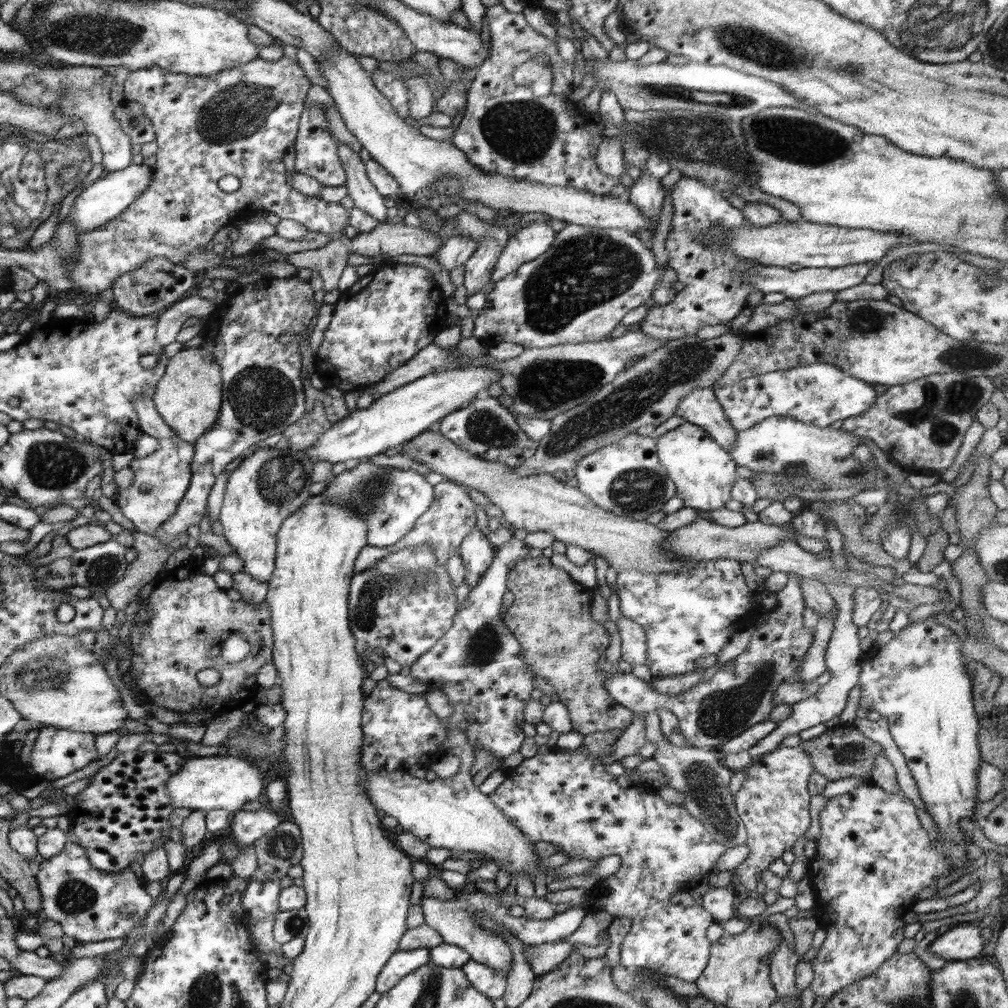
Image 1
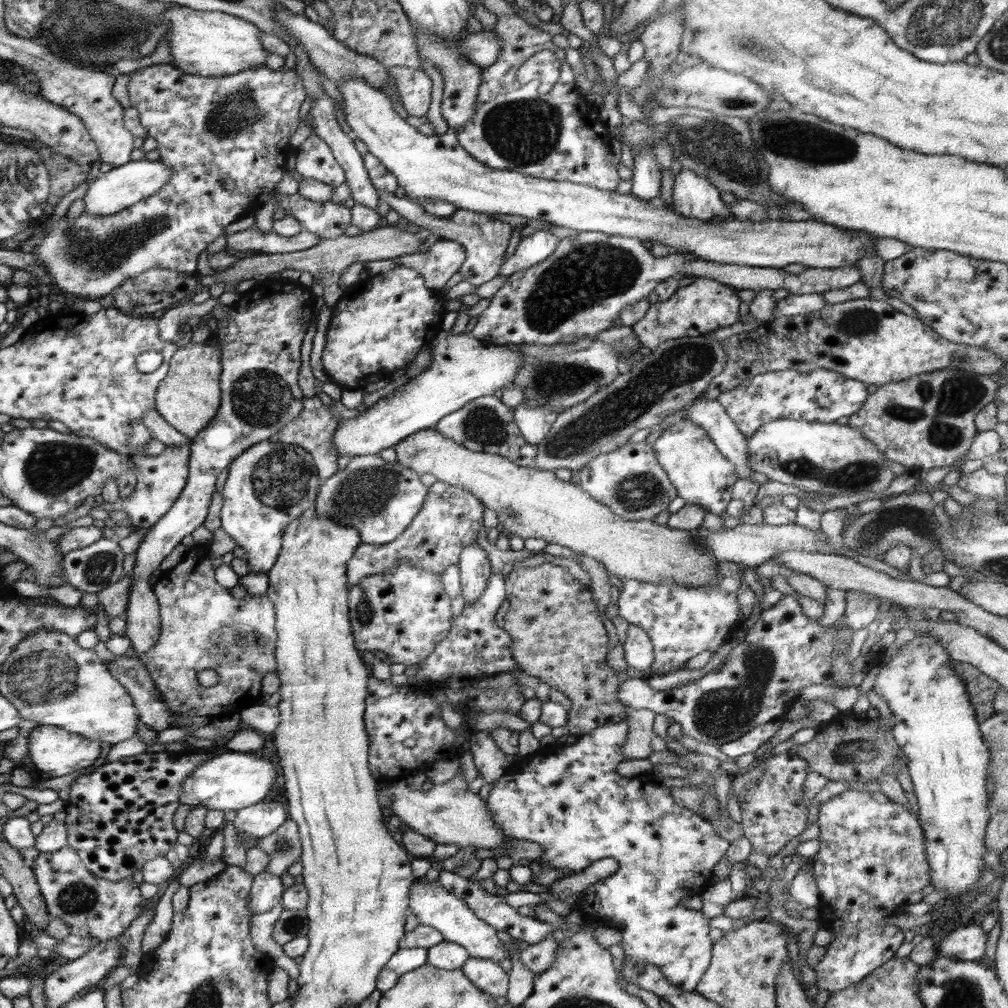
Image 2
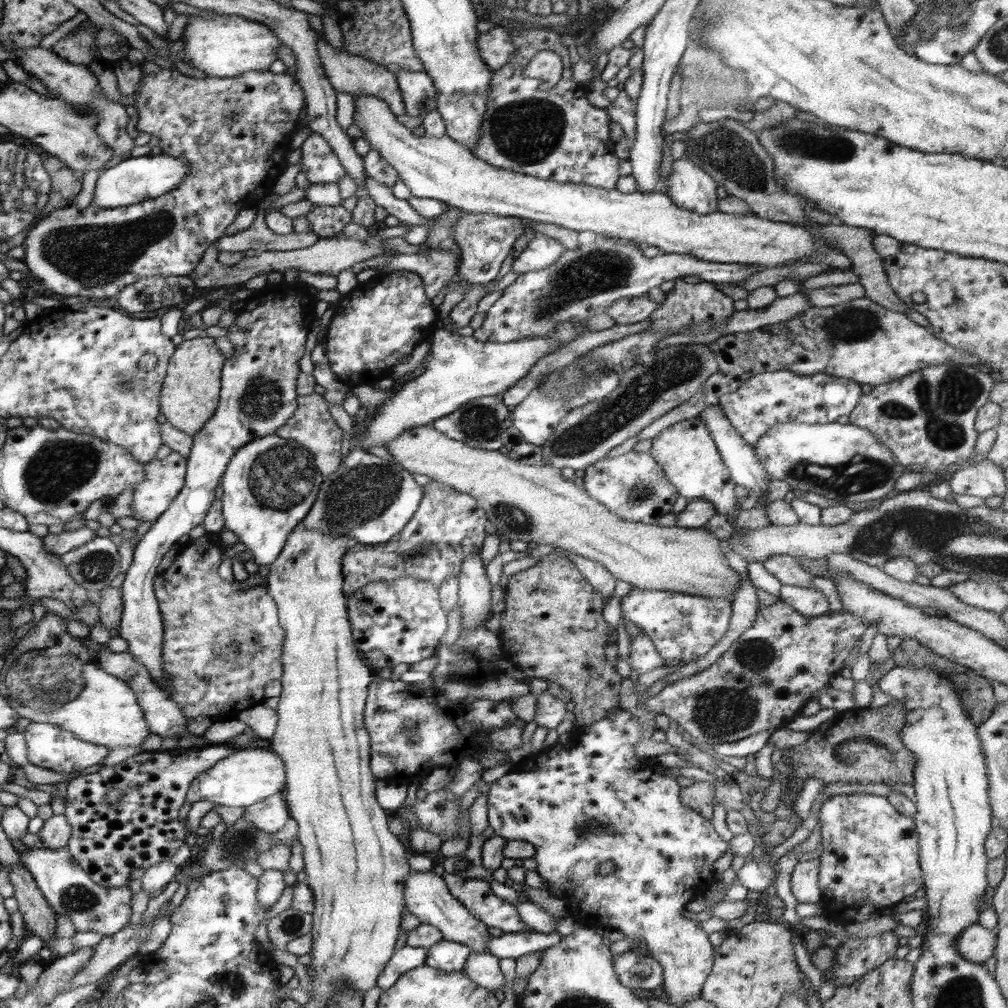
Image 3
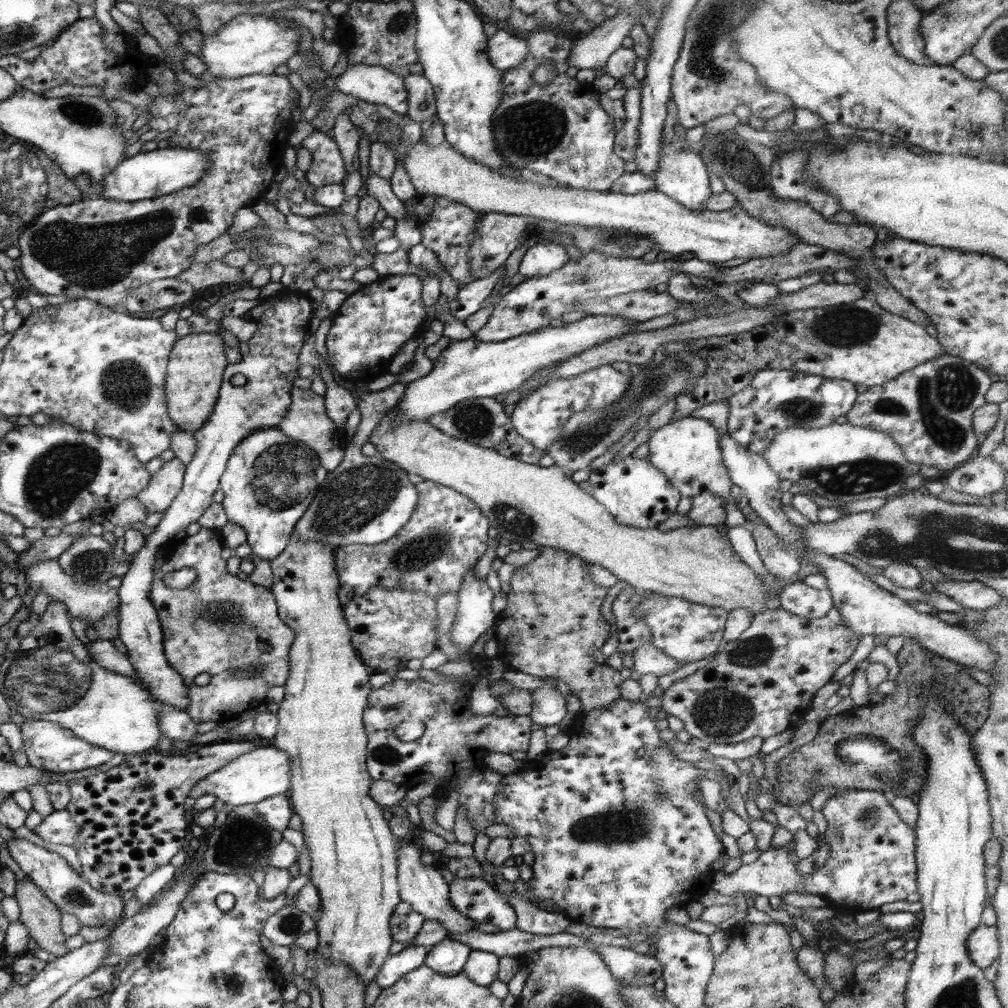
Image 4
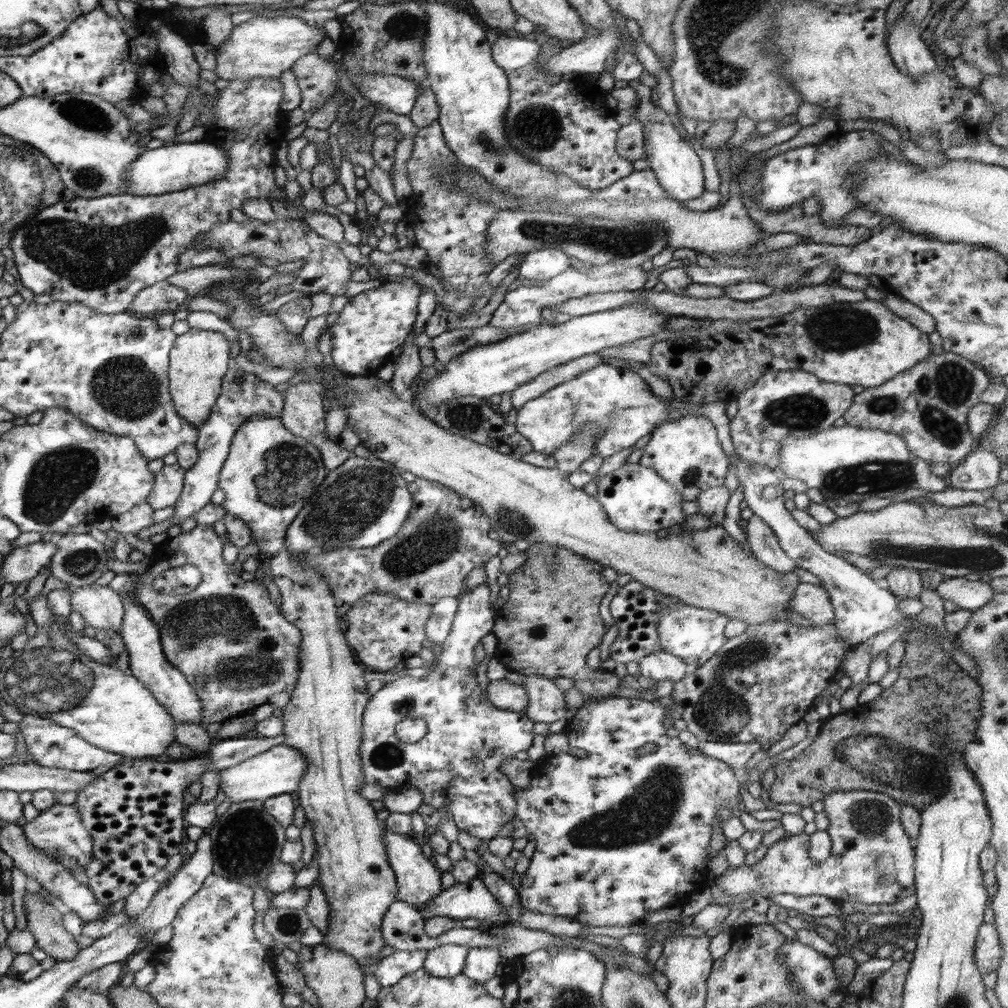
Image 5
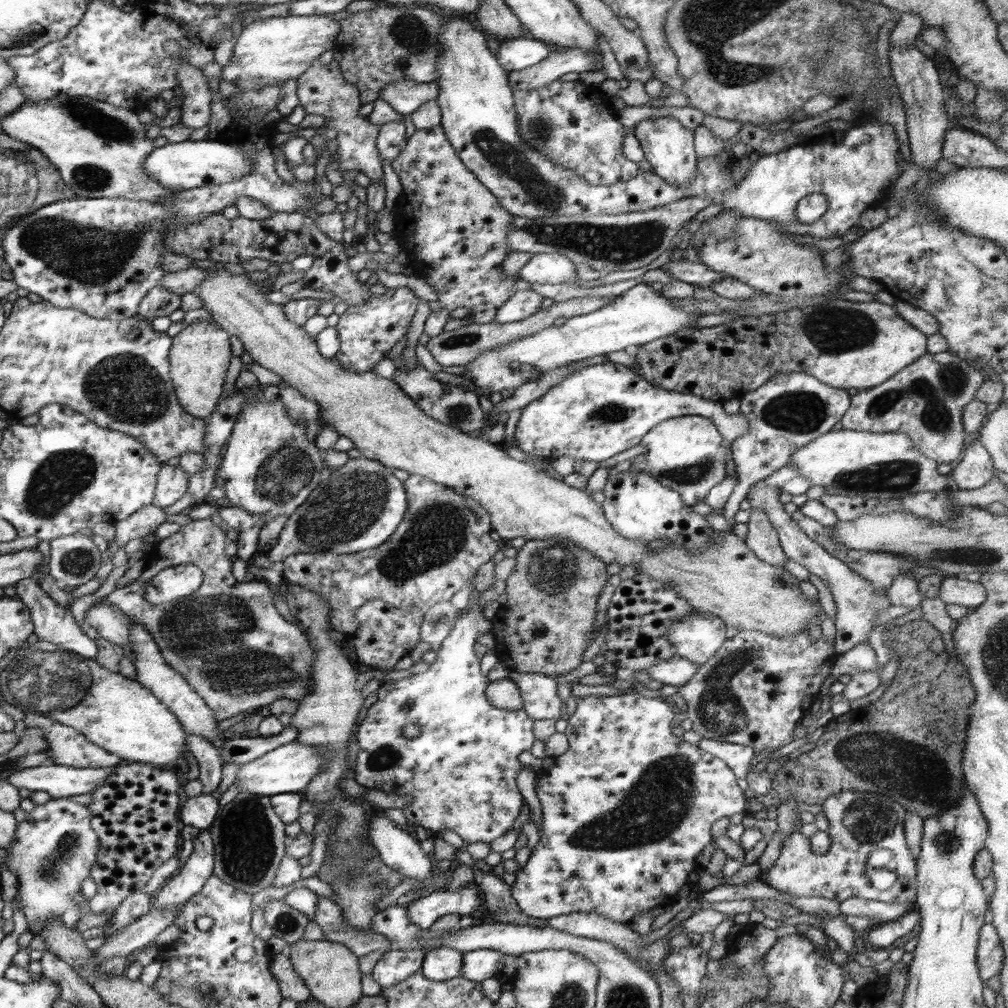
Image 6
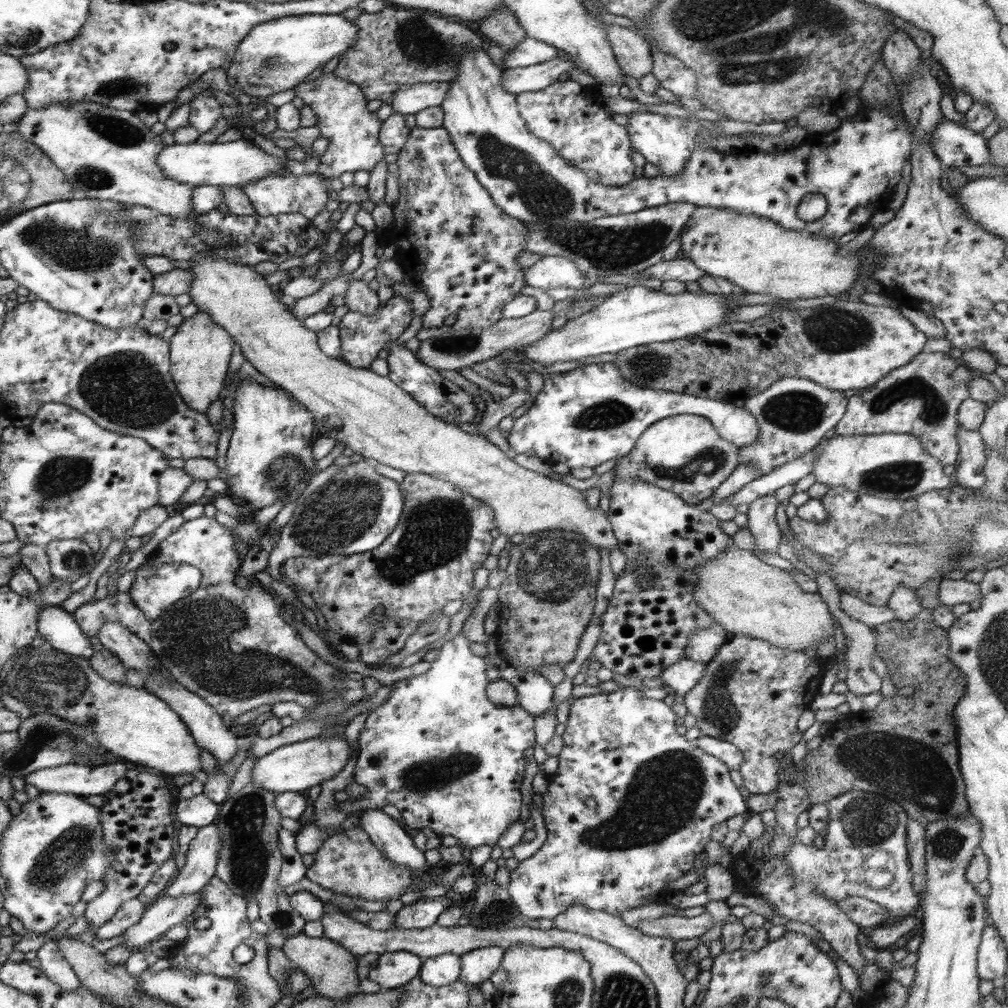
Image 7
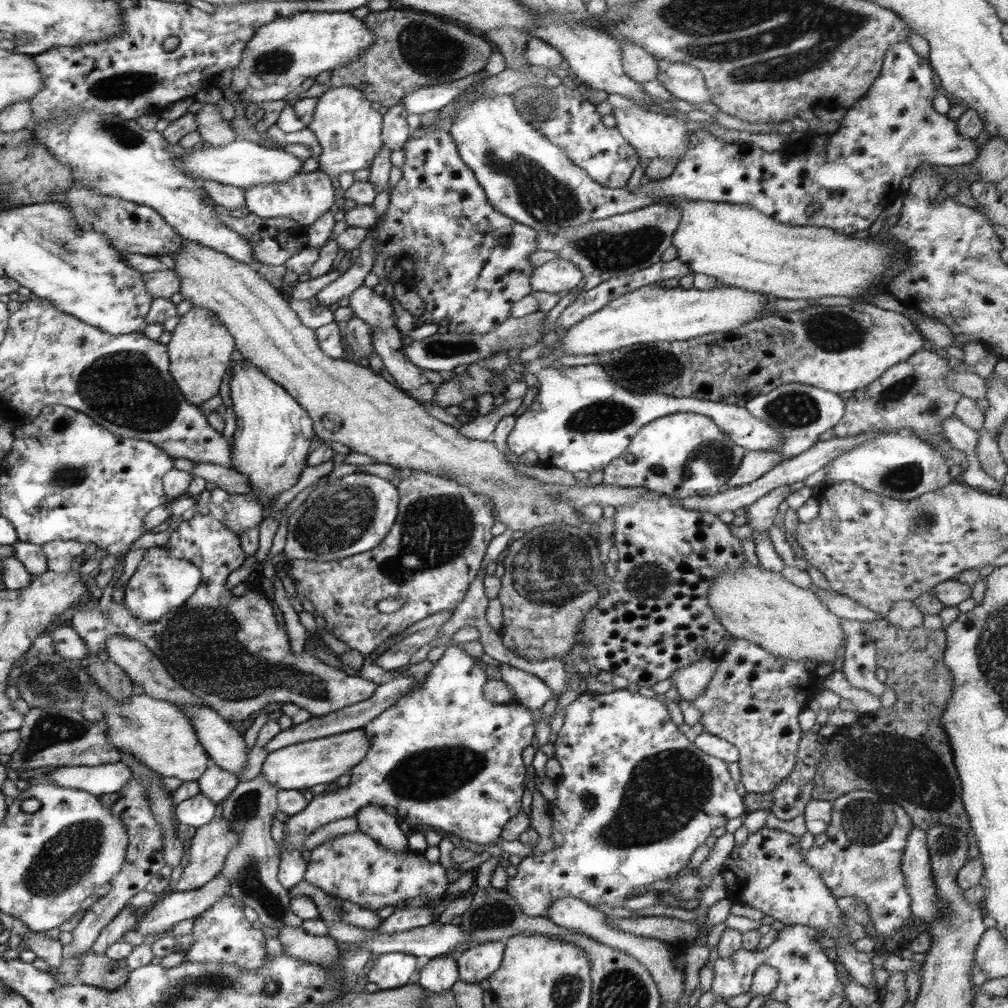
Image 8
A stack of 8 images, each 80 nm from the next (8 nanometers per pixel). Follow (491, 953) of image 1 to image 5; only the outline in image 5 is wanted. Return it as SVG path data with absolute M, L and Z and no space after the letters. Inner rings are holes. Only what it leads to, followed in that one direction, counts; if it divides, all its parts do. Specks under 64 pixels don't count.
M386 829L384 830L384 847L386 847L386 855L395 874L397 898L414 905L418 910L428 909L432 904L431 900L444 890L440 886L442 871L424 856L420 844L416 844L413 838L408 838L408 835L394 834Z

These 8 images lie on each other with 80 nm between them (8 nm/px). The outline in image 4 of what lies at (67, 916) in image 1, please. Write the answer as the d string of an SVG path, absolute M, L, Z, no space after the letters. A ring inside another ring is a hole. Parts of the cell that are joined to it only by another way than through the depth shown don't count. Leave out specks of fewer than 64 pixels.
M15 836L14 840L6 840L8 852L12 859L16 861L21 871L31 880L60 910L62 913L74 914L80 922L80 926L87 927L114 927L116 923L122 922L124 902L120 894L108 894L96 890L91 884L83 879L83 875L78 875L67 861L56 852L50 852Z

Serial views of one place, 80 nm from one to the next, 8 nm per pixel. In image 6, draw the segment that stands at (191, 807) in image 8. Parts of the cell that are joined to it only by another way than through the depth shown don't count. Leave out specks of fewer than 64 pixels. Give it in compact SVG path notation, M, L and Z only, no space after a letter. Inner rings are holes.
M212 796L188 797L182 808L181 818L183 825L194 828L209 829L219 814L219 801Z

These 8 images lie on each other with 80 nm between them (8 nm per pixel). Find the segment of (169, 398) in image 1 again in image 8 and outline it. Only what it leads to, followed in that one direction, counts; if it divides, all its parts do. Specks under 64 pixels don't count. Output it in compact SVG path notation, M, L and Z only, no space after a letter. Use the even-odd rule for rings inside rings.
M192 306L184 316L179 316L178 325L172 332L172 340L168 342L169 371L176 380L185 398L200 407L202 402L214 398L220 390L222 378L228 372L230 358L234 348L234 338L229 328L218 319L212 310Z

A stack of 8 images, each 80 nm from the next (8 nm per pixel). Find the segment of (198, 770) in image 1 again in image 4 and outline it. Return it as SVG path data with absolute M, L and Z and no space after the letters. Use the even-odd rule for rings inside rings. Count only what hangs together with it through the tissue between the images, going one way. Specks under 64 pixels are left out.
M258 746L199 781L193 787L194 799L210 793L231 808L266 801L292 789L292 762L293 758L277 746Z

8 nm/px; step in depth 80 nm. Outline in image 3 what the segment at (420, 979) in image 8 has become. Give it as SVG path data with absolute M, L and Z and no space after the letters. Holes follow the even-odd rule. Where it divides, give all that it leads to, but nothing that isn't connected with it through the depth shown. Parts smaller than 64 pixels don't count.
M443 938L427 948L427 965L446 973L462 971L471 952L469 946Z

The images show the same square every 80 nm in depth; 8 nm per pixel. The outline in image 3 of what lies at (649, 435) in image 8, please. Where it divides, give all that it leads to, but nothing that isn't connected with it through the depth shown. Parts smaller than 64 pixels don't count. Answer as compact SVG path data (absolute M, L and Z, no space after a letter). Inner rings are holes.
M700 417L689 418L662 430L652 440L649 453L662 467L680 496L685 496L689 501L707 500L715 506L718 513L737 516L740 510L739 498L734 494L736 484L704 423Z

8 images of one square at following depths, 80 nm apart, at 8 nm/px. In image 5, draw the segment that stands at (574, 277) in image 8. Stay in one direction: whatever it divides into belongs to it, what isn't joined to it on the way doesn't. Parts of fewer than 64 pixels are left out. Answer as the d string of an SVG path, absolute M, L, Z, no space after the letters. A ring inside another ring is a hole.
M544 248L525 253L519 264L520 279L543 281L552 280L570 267L570 256L559 248Z

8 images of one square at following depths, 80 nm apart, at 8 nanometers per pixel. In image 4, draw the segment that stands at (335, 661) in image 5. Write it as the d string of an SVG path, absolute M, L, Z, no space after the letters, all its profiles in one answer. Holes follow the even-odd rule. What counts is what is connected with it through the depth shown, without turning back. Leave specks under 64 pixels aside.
M297 529L292 534L292 540L286 546L284 552L278 557L274 557L270 561L272 572L274 574L274 582L272 584L273 594L277 595L278 606L280 607L280 615L286 623L293 627L296 634L295 641L292 644L292 652L289 653L290 666L292 672L289 674L289 680L286 681L285 697L279 704L277 717L279 718L279 729L274 736L274 746L288 753L292 758L292 789L288 798L292 804L292 812L298 814L302 820L302 834L304 842L308 845L310 852L309 858L311 862L311 882L319 890L321 898L320 904L320 919L315 923L316 932L318 932L319 943L316 948L316 953L321 957L330 959L331 961L344 961L351 969L354 970L359 977L362 977L363 983L367 986L374 977L383 962L391 955L390 946L395 940L392 940L392 931L390 931L390 916L394 912L394 908L398 906L401 900L399 895L399 886L397 883L398 872L398 844L400 839L389 828L389 822L384 818L381 806L378 805L370 796L368 790L372 786L372 778L367 770L366 753L368 746L367 732L363 723L363 712L368 704L369 692L371 686L369 684L370 676L374 672L369 666L359 657L357 650L352 646L350 638L350 627L346 622L343 604L340 602L338 587L340 579L334 568L334 557L336 546L330 546L319 540L307 540L306 542L297 538Z

